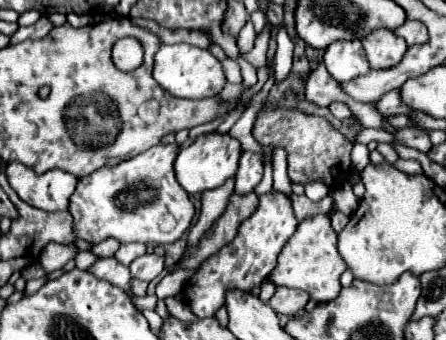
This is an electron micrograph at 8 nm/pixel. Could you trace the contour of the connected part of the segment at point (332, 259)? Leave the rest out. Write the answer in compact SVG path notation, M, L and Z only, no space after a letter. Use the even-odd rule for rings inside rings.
M326 214L314 216L304 220L292 240L288 240L286 248L282 248L278 256L278 264L272 272L272 282L276 286L286 286L286 288L298 288L308 292L310 300L314 302L330 302L334 296L340 294L340 276L346 270L346 264L342 264L342 258L338 256L338 236L330 226L330 218Z

